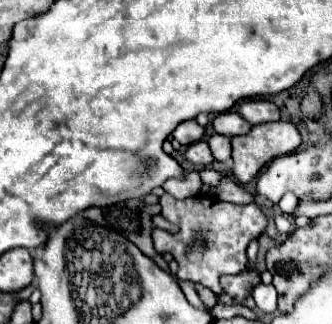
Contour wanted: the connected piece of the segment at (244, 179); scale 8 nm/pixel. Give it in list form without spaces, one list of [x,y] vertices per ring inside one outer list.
[[[271,122],[271,124],[257,124],[251,128],[249,134],[231,138],[231,144],[233,144],[233,162],[235,162],[233,176],[237,178],[239,184],[245,185],[251,182],[259,174],[259,170],[271,160],[295,152],[301,144],[301,134],[291,122]]]

